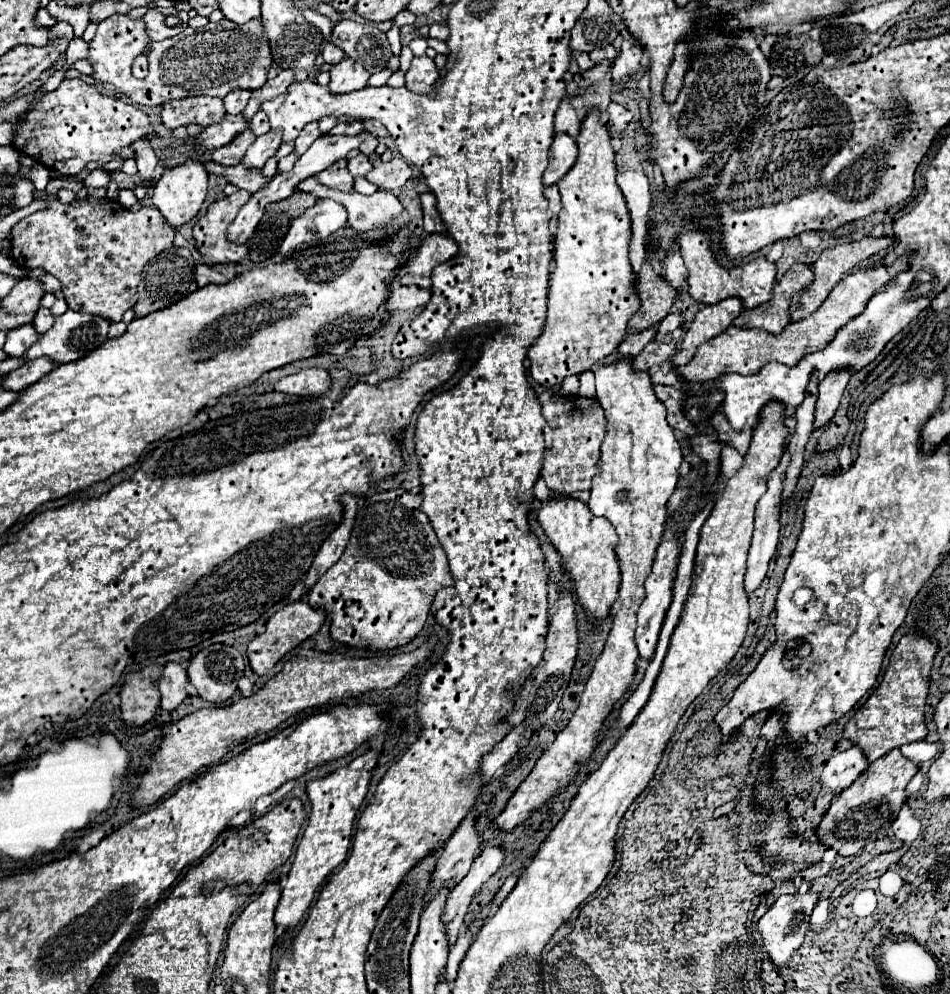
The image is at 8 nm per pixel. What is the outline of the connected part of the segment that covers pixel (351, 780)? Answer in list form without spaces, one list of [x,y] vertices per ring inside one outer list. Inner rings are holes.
[[[371,749],[371,751],[355,757],[349,765],[329,773],[327,777],[307,783],[311,815],[309,815],[309,823],[303,833],[303,839],[297,845],[295,861],[289,871],[287,883],[281,891],[281,899],[279,899],[277,913],[275,913],[275,923],[279,927],[285,927],[285,929],[295,927],[297,921],[309,909],[309,905],[315,897],[315,891],[325,881],[325,877],[347,859],[351,835],[353,835],[353,821],[355,821],[359,805],[363,803],[363,799],[369,791],[371,771],[377,765],[377,757],[379,757],[379,753]]]

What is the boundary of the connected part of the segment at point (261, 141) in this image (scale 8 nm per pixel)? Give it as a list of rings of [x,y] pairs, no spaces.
[[[269,131],[269,133],[255,139],[255,143],[249,147],[249,151],[241,163],[253,165],[253,167],[263,167],[265,161],[277,153],[281,143],[283,141],[279,139],[279,131]]]

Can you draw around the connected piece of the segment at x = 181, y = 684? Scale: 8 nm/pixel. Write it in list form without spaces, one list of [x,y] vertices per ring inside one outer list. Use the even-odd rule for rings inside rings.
[[[167,663],[159,679],[161,709],[167,709],[167,711],[177,709],[187,697],[187,685],[189,685],[187,671],[179,663]]]

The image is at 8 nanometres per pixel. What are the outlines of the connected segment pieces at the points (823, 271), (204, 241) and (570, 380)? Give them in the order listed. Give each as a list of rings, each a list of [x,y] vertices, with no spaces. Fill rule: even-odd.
[[[865,237],[865,239],[861,239],[861,241],[843,243],[843,245],[835,245],[835,247],[831,247],[831,249],[825,249],[825,251],[821,253],[821,257],[819,257],[819,259],[815,261],[815,265],[813,265],[813,271],[815,271],[813,283],[811,283],[807,289],[803,289],[803,293],[799,295],[799,299],[791,305],[791,321],[797,321],[797,319],[803,319],[803,317],[811,315],[811,313],[827,299],[827,295],[831,293],[831,289],[833,289],[845,275],[849,275],[849,273],[853,271],[853,267],[857,267],[857,265],[859,265],[861,261],[865,261],[867,257],[879,253],[881,249],[891,247],[891,243],[893,243],[891,237],[879,237],[879,239],[875,239],[875,237]]]
[[[237,191],[231,197],[211,203],[207,213],[193,227],[193,237],[197,241],[197,249],[201,251],[205,263],[211,263],[211,265],[233,263],[235,265],[247,255],[247,249],[243,245],[235,245],[227,241],[225,231],[229,223],[235,219],[239,207],[243,207],[243,203],[247,203],[249,197],[251,193]]]
[[[577,375],[565,378],[565,383],[561,385],[561,391],[568,396],[577,396],[579,390],[579,379]]]

